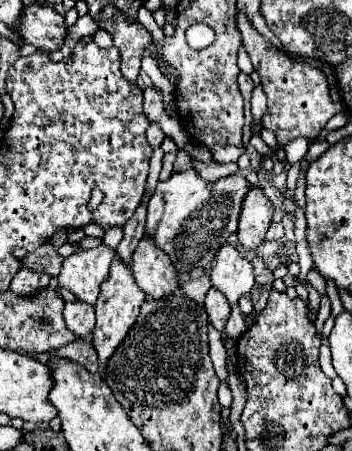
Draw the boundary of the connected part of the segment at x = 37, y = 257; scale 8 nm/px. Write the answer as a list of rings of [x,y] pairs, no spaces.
[[[44,243],[36,251],[26,253],[26,257],[20,259],[20,265],[24,269],[46,273],[48,277],[58,277],[60,265],[62,265],[62,257],[56,253],[56,249],[52,247],[52,243]]]

